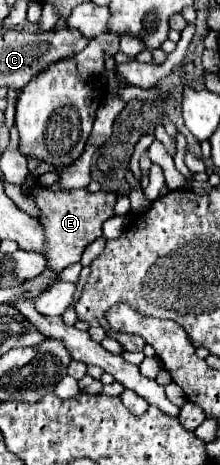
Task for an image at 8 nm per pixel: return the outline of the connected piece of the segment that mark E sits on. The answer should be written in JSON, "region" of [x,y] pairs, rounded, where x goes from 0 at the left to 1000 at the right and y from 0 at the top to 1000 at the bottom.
{"region":[[[168,400],[150,409],[150,422],[168,426],[168,443],[186,447],[186,477],[205,490],[214,576],[259,589],[295,581],[314,568],[359,563],[395,525],[414,525],[459,508],[459,486],[477,473],[514,465],[514,443],[532,434],[523,417],[477,417],[477,413],[405,417],[395,409],[232,413]]]}

